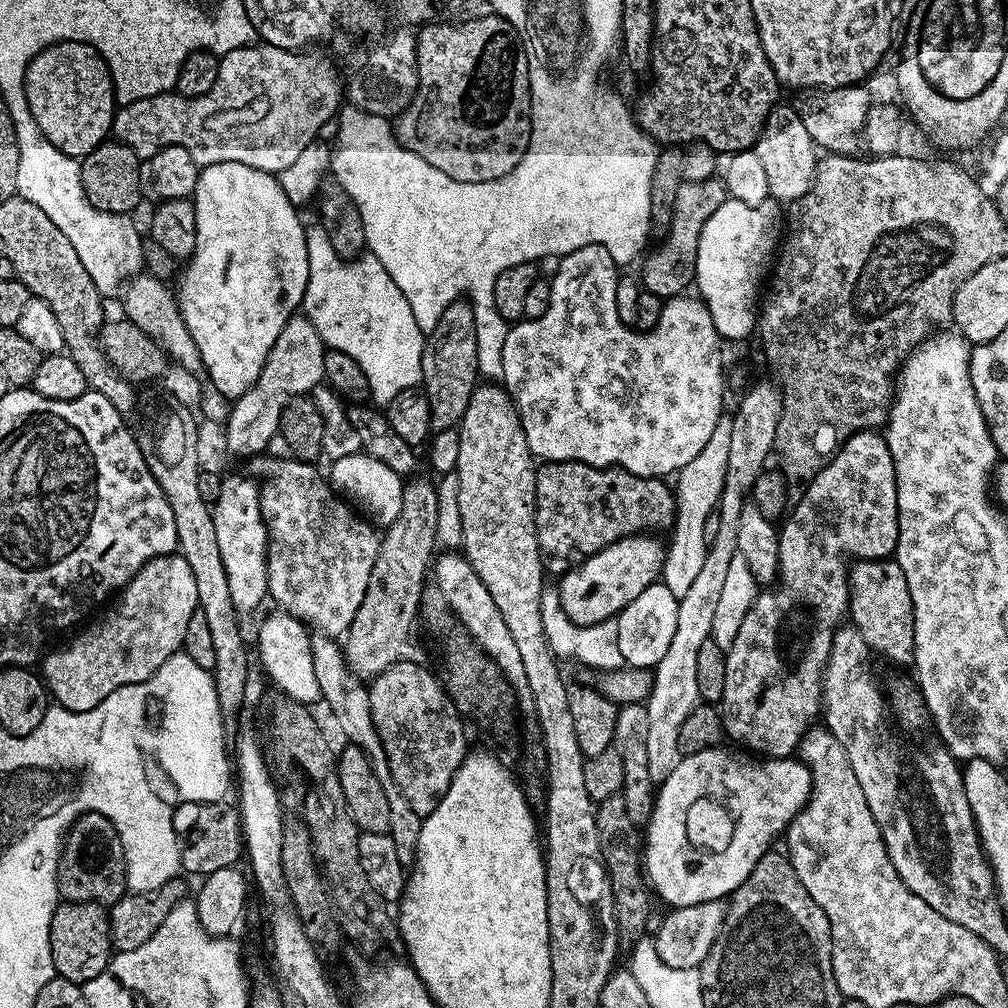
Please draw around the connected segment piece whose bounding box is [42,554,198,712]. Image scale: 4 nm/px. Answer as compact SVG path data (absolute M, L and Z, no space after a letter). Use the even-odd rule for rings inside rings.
M173 554L159 556L142 565L132 576L132 581L120 589L115 600L116 605L101 620L94 621L89 628L81 627L81 632L65 648L53 647L43 657L42 679L51 699L59 707L71 712L85 712L98 706L98 702L102 702L122 686L146 682L146 678L150 678L158 670L158 666L166 662L166 658L183 649L186 626L198 610L198 589L194 586L194 573L186 558Z

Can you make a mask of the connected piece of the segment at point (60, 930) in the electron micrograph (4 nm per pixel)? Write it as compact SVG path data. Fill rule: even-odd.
M73 900L57 903L50 922L50 950L57 976L82 986L106 970L114 955L108 914L103 904Z

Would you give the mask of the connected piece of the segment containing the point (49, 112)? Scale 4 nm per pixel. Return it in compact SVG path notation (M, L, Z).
M67 40L39 52L26 70L24 89L38 130L42 130L62 154L83 158L109 139L118 101L108 67L88 44Z

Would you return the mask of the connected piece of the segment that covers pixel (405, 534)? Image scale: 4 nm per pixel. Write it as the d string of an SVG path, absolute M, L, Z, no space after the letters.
M413 475L405 483L402 510L398 510L398 518L383 529L378 558L374 558L374 570L362 606L358 606L358 614L354 614L354 622L342 640L344 661L361 682L371 682L402 659L404 647L412 636L412 623L417 623L420 613L420 598L426 587L424 579L427 576L429 579L430 565L438 548L436 484L420 475Z

